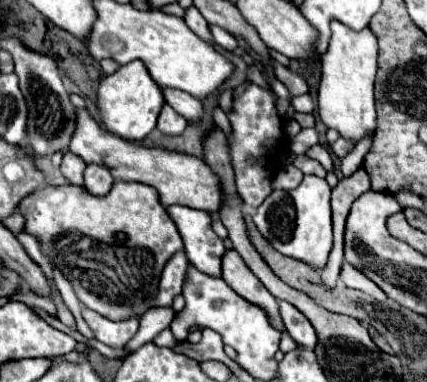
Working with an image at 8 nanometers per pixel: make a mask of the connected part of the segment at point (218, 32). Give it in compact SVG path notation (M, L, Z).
M210 26L212 34L214 34L214 40L218 46L222 46L224 50L236 50L236 40L232 34L228 34L226 30L222 30L220 26Z

